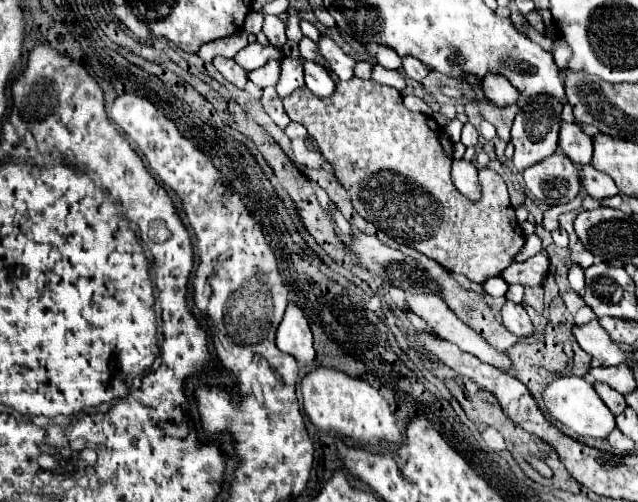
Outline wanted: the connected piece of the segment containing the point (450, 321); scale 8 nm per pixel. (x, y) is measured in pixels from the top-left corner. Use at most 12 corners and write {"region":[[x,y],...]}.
{"region":[[407,294],[411,310],[443,340],[499,370],[511,372],[507,352],[449,310],[441,296]]}

